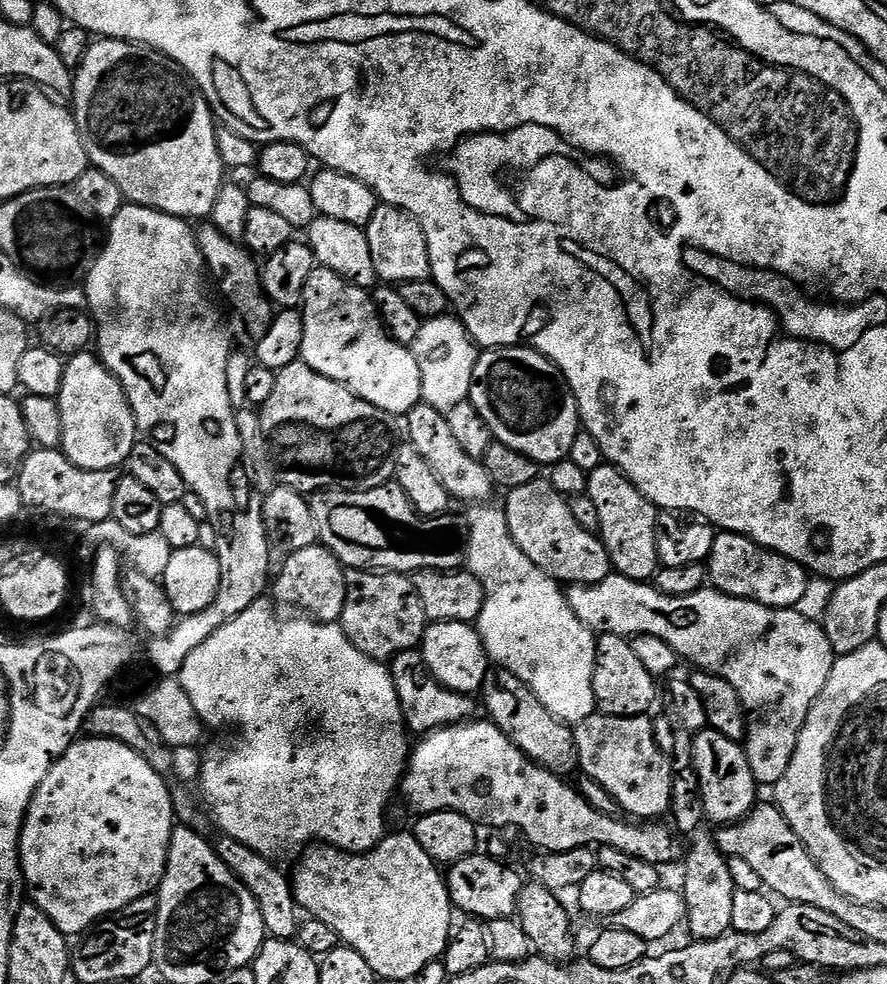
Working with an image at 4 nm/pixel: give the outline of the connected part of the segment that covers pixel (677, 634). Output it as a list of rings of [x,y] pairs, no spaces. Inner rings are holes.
[[[609,574],[597,584],[573,584],[566,592],[574,614],[597,634],[614,634],[631,638],[653,636],[662,638],[666,646],[676,651],[681,661],[689,660],[699,671],[722,678],[738,690],[745,712],[748,714],[748,734],[743,741],[744,753],[748,756],[750,770],[757,785],[775,786],[786,774],[790,758],[798,746],[798,738],[822,686],[830,678],[837,655],[826,638],[823,623],[803,616],[796,608],[771,608],[753,600],[718,592],[711,586],[700,588],[694,594],[671,596],[656,589],[655,583],[631,580],[619,574]]]

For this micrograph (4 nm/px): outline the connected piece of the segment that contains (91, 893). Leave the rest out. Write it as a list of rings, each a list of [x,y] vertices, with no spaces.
[[[95,738],[77,739],[73,742],[63,756],[57,760],[55,766],[48,771],[46,778],[42,778],[42,786],[34,794],[34,798],[28,807],[28,813],[24,815],[24,825],[20,831],[20,868],[24,872],[24,883],[27,895],[31,903],[37,904],[44,911],[46,918],[58,926],[58,930],[69,938],[79,937],[88,931],[97,920],[103,920],[105,916],[112,916],[118,910],[130,906],[143,896],[151,896],[160,887],[160,879],[164,876],[166,862],[168,861],[168,847],[174,827],[174,813],[172,811],[172,793],[170,784],[165,777],[146,762],[144,756],[139,756],[133,748],[126,746],[121,740],[97,740]]]

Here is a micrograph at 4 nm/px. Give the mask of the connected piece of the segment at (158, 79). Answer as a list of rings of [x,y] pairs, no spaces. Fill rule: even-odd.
[[[97,39],[95,42],[89,43],[86,58],[82,58],[80,67],[75,69],[70,93],[71,100],[76,125],[80,127],[80,137],[84,139],[84,149],[88,152],[91,167],[102,170],[102,174],[110,174],[110,178],[114,178],[114,182],[118,182],[118,190],[122,190],[125,201],[140,204],[144,208],[153,208],[171,216],[187,218],[192,222],[196,222],[199,216],[211,217],[220,187],[226,182],[226,176],[224,176],[226,169],[218,154],[218,142],[216,141],[218,121],[212,107],[208,105],[208,100],[200,93],[199,86],[192,81],[188,71],[178,61],[170,59],[166,54],[159,52],[157,48],[138,44],[134,40]]]

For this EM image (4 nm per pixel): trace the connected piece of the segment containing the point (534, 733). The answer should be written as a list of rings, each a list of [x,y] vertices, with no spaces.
[[[497,667],[485,674],[483,696],[482,708],[483,711],[484,708],[488,711],[485,712],[487,719],[496,724],[498,730],[502,730],[502,734],[506,734],[506,738],[510,738],[510,742],[514,742],[514,746],[518,746],[518,750],[525,752],[535,764],[557,774],[577,771],[576,737],[573,729],[554,714],[550,714],[550,710],[546,710],[542,702],[538,702],[534,690],[526,686],[526,682],[504,668]]]

